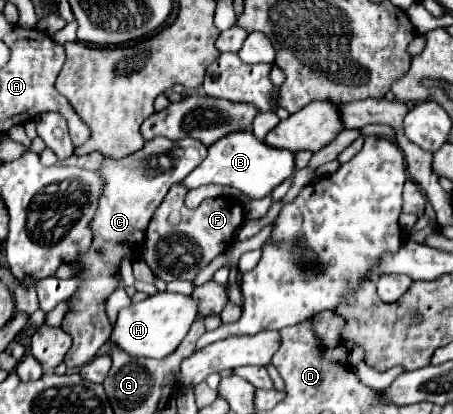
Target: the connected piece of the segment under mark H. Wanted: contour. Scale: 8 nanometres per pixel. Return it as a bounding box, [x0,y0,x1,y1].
[111,292,199,358]

